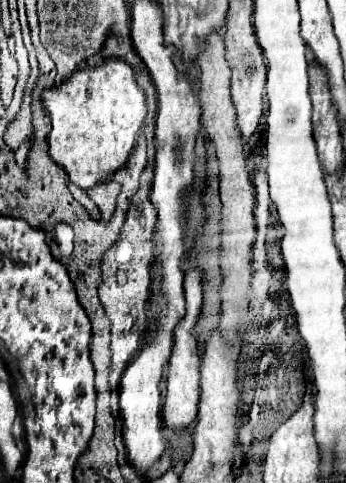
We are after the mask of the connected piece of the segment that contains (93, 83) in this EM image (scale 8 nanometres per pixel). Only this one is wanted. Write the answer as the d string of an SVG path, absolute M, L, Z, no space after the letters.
M107 58L101 66L79 70L61 86L43 90L41 102L51 118L49 156L65 168L69 182L83 190L111 180L125 166L147 114L145 92L137 86L133 68L119 58Z

